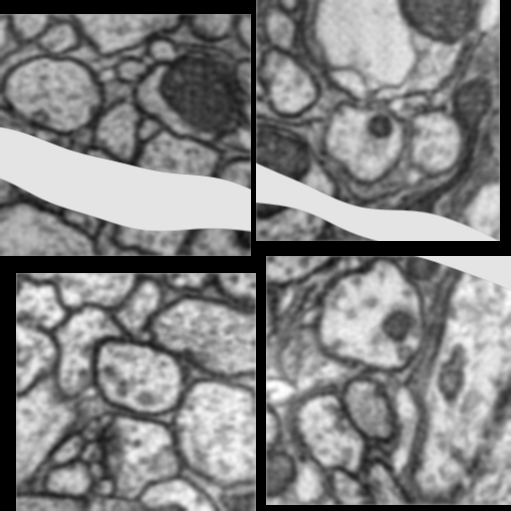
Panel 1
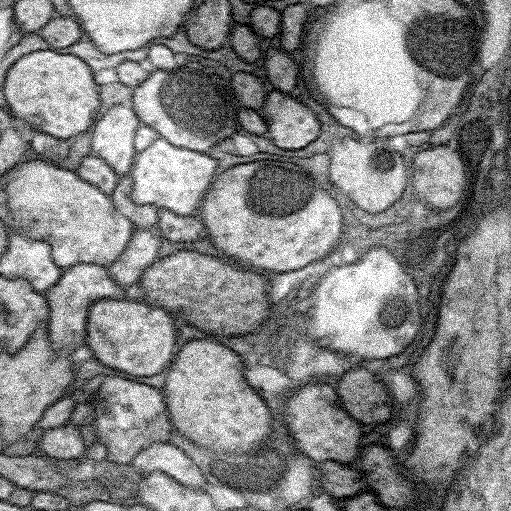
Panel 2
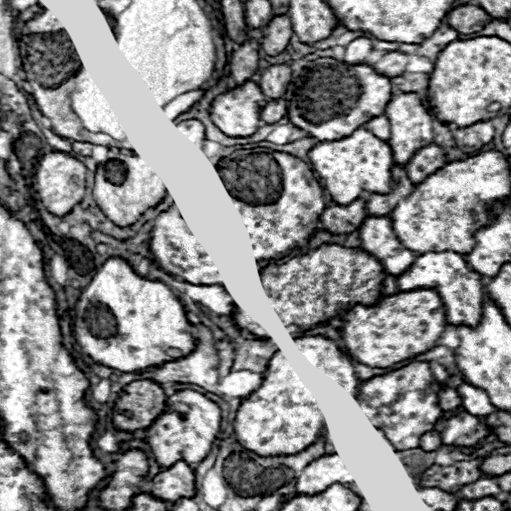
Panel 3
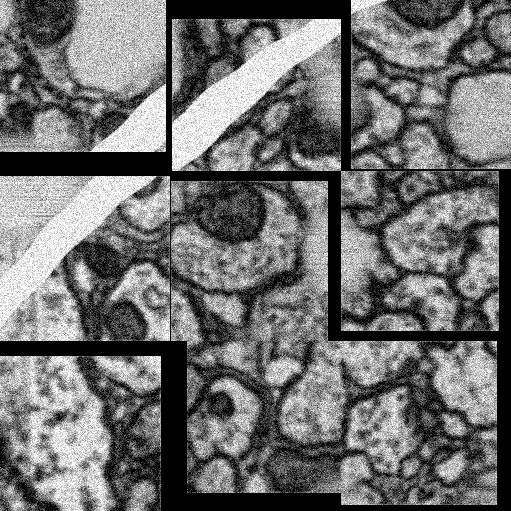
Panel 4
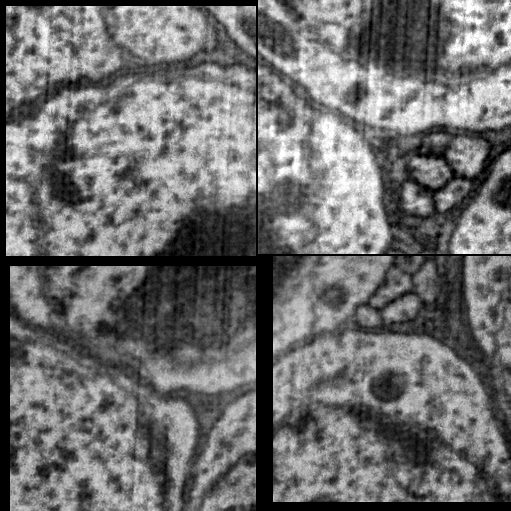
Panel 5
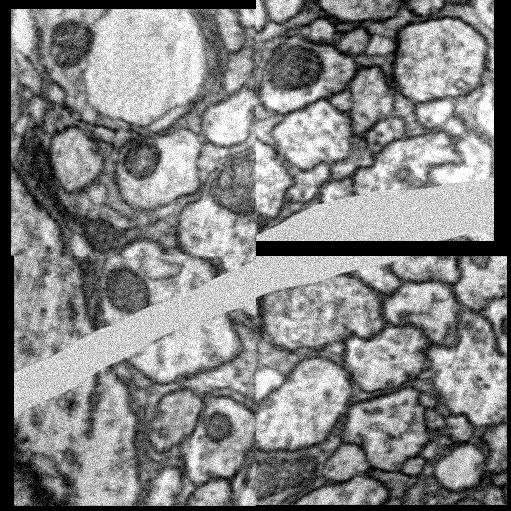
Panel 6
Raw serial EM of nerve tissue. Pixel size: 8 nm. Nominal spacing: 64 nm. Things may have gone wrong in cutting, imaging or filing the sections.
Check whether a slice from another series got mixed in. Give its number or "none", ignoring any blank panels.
5

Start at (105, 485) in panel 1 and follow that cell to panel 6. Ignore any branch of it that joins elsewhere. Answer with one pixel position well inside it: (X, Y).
(413, 467)

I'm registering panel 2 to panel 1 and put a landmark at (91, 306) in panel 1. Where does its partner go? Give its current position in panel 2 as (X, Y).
(84, 264)

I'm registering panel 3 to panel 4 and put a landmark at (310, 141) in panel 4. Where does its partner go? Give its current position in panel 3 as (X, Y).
(312, 104)

